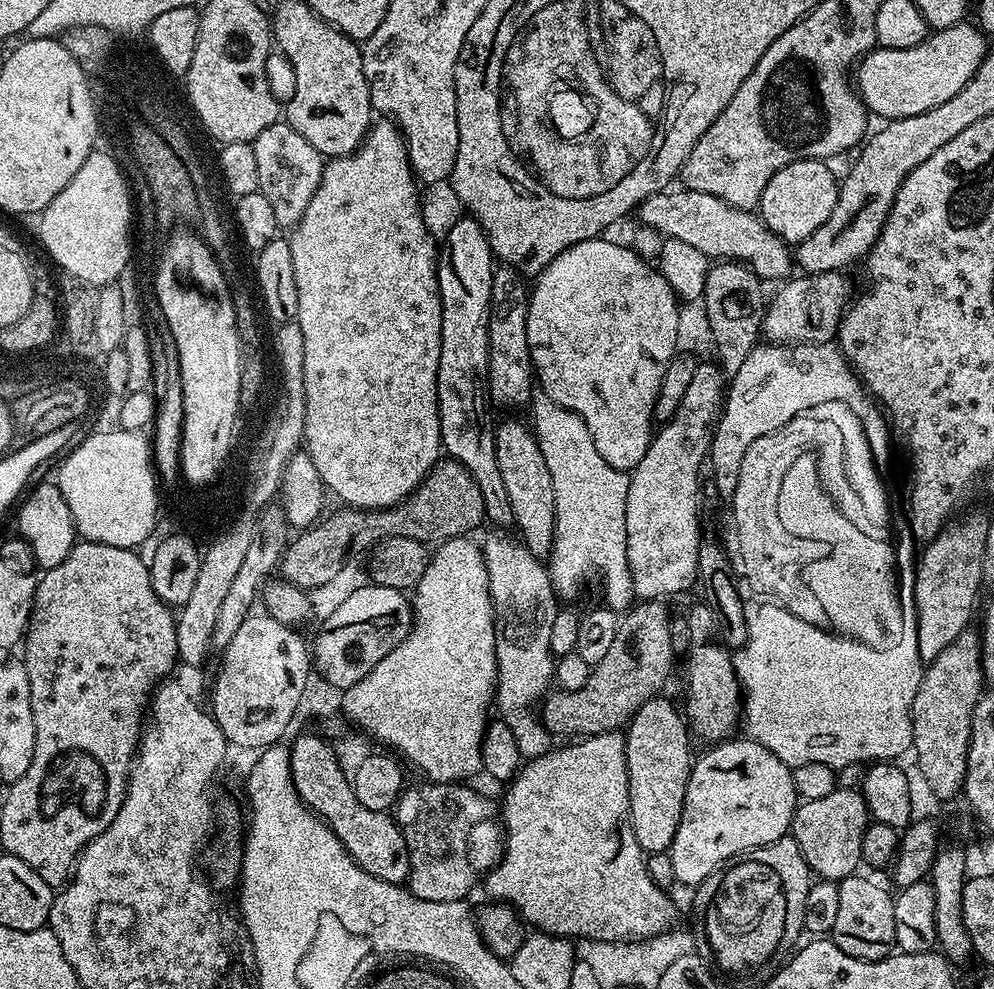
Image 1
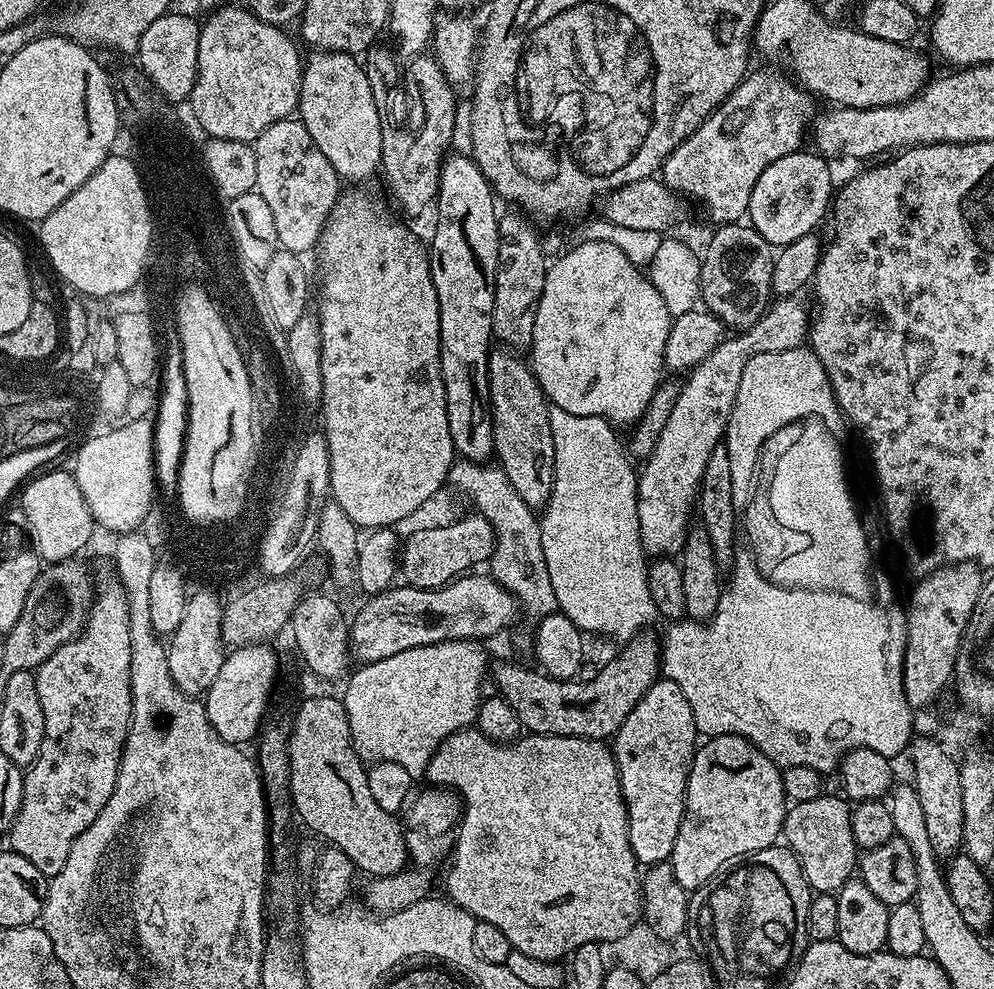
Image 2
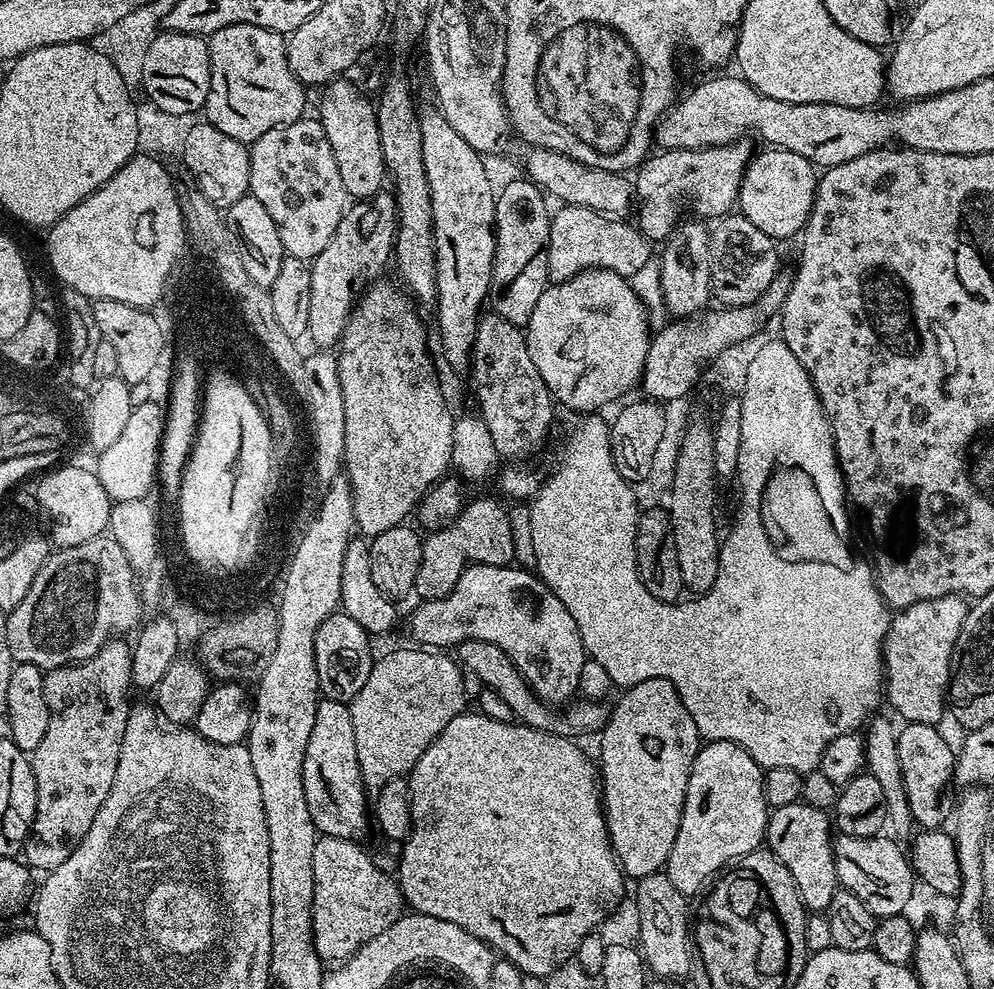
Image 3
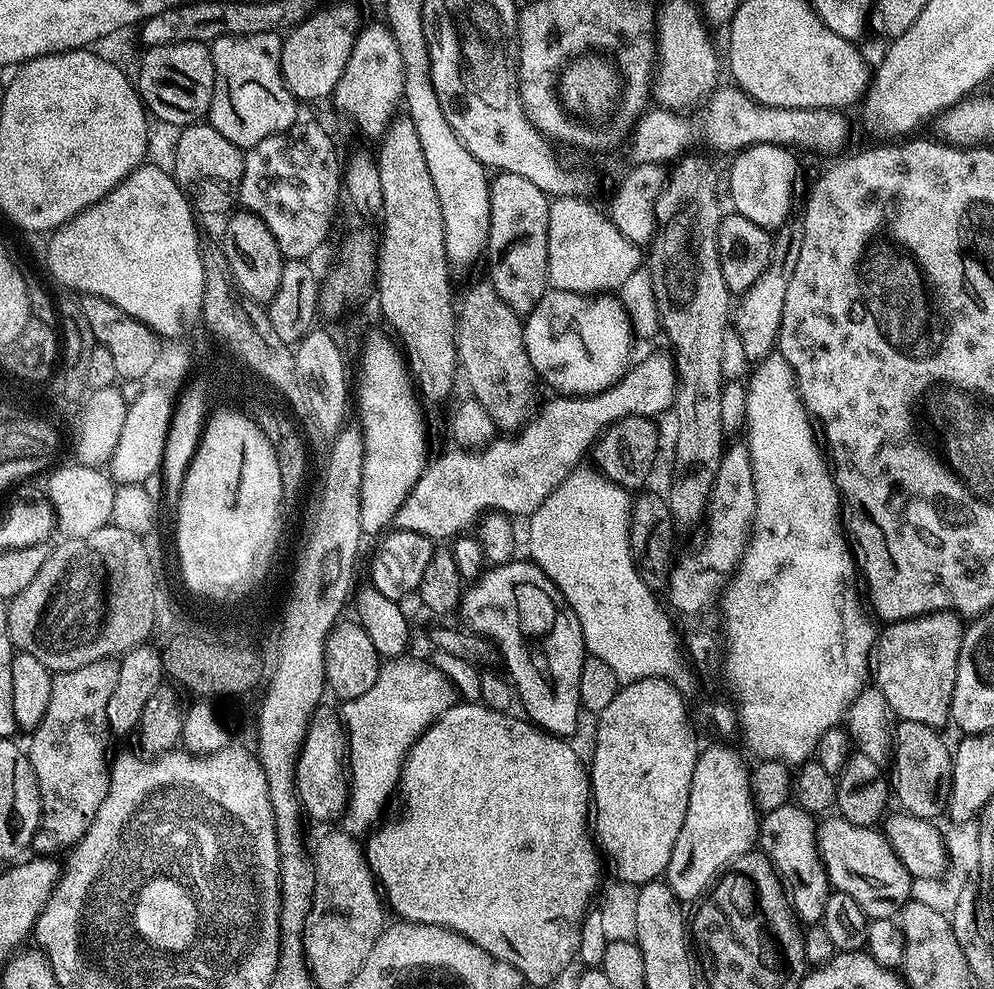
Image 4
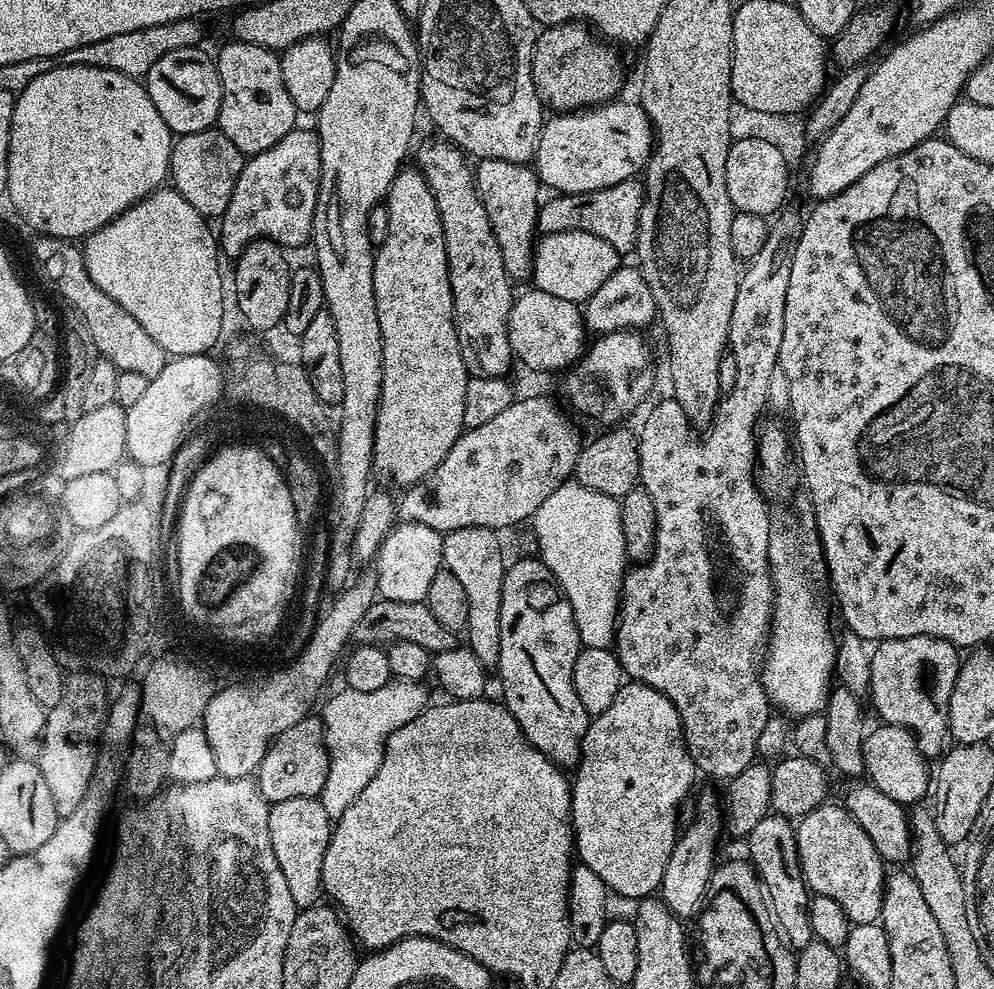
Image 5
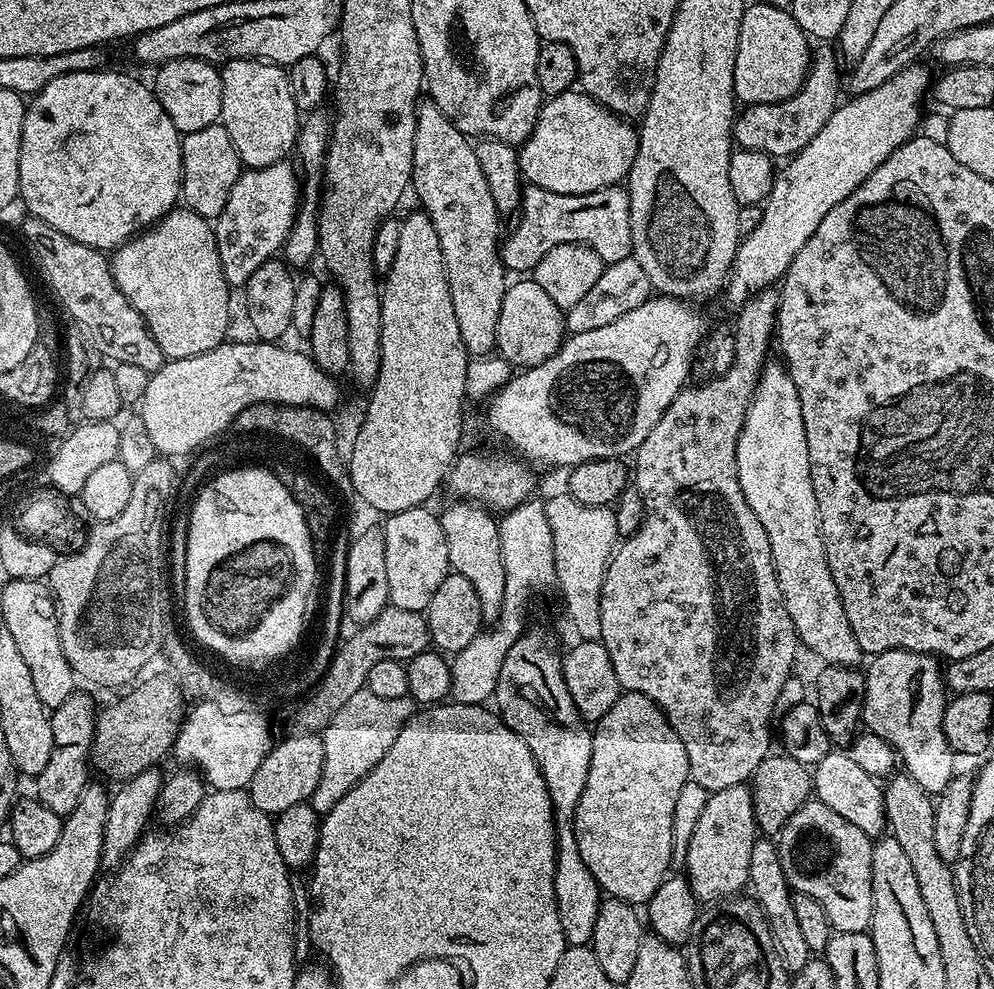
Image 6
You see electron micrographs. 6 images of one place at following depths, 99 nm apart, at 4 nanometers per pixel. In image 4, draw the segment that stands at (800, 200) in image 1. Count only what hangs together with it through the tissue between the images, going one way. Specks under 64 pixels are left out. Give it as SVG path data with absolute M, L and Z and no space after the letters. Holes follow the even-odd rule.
M752 144L742 148L731 157L732 169L726 176L726 192L732 195L732 204L739 215L750 218L758 226L775 230L789 219L792 208L792 191L796 188L796 156L795 151L789 150L782 144Z

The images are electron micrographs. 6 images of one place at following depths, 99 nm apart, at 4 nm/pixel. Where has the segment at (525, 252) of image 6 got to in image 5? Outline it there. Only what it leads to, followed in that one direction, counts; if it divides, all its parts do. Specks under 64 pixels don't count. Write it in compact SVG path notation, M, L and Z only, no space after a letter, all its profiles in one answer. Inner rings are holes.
M639 179L618 182L614 186L606 186L602 190L586 194L556 194L551 198L553 200L545 199L541 203L536 219L537 229L543 235L552 235L558 231L588 231L605 239L620 254L635 253L638 218L642 214L644 201L644 185Z

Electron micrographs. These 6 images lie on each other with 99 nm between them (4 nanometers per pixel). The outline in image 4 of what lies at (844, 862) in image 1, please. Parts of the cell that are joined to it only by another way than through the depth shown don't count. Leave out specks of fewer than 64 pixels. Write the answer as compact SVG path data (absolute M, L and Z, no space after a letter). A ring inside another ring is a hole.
M795 802L778 806L778 810L763 813L758 820L758 848L780 877L780 883L801 925L816 926L824 919L830 885L820 851L816 846L818 824L813 813L802 810Z

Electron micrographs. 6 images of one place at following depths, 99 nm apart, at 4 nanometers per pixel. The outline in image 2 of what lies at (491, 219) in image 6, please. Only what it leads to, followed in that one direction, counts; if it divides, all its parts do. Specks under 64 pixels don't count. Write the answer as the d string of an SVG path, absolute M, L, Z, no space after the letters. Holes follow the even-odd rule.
M500 350L504 352L489 351L488 353L488 406L492 413L492 446L494 449L495 459L498 461L498 467L506 474L506 478L510 482L510 486L514 486L514 490L518 490L518 494L522 494L522 502L526 502L534 510L543 509L547 504L550 494L552 493L552 483L554 482L554 438L550 430L550 414L548 413L548 405L550 403L540 384L536 380L536 376L532 373L531 367L527 363L524 364L519 360L517 353L512 350Z

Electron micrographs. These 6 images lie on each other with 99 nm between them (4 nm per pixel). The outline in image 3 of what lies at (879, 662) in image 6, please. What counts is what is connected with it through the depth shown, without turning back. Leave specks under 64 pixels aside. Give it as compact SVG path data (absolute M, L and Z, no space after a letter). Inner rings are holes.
M957 594L937 600L919 600L914 606L899 609L891 617L884 639L886 700L896 707L901 721L935 725L944 708L946 712L950 681L954 675L954 657L969 607L969 601Z

